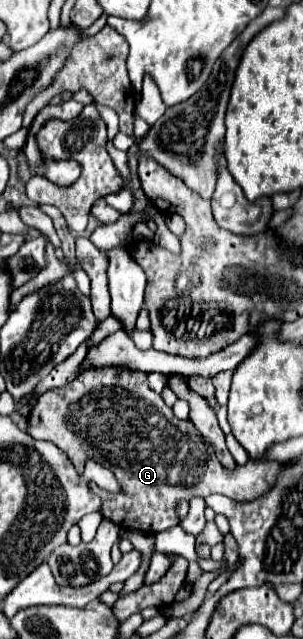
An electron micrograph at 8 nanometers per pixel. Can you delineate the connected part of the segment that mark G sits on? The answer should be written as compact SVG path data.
M116 367L84 371L76 381L46 391L30 411L28 435L34 439L52 441L66 453L78 473L84 473L84 465L90 461L90 457L94 457L94 461L102 461L102 465L106 465L106 469L110 469L122 485L122 493L104 493L104 489L98 489L96 485L96 495L102 497L100 511L104 519L110 519L124 529L138 529L150 535L178 525L178 515L174 511L178 499L190 501L196 495L208 497L210 493L220 493L234 501L252 501L274 485L276 473L280 469L278 461L248 461L246 465L226 469L216 459L214 449L202 441L202 435L194 429L194 425L190 421L178 419L162 401L162 397L148 387L146 373Z

